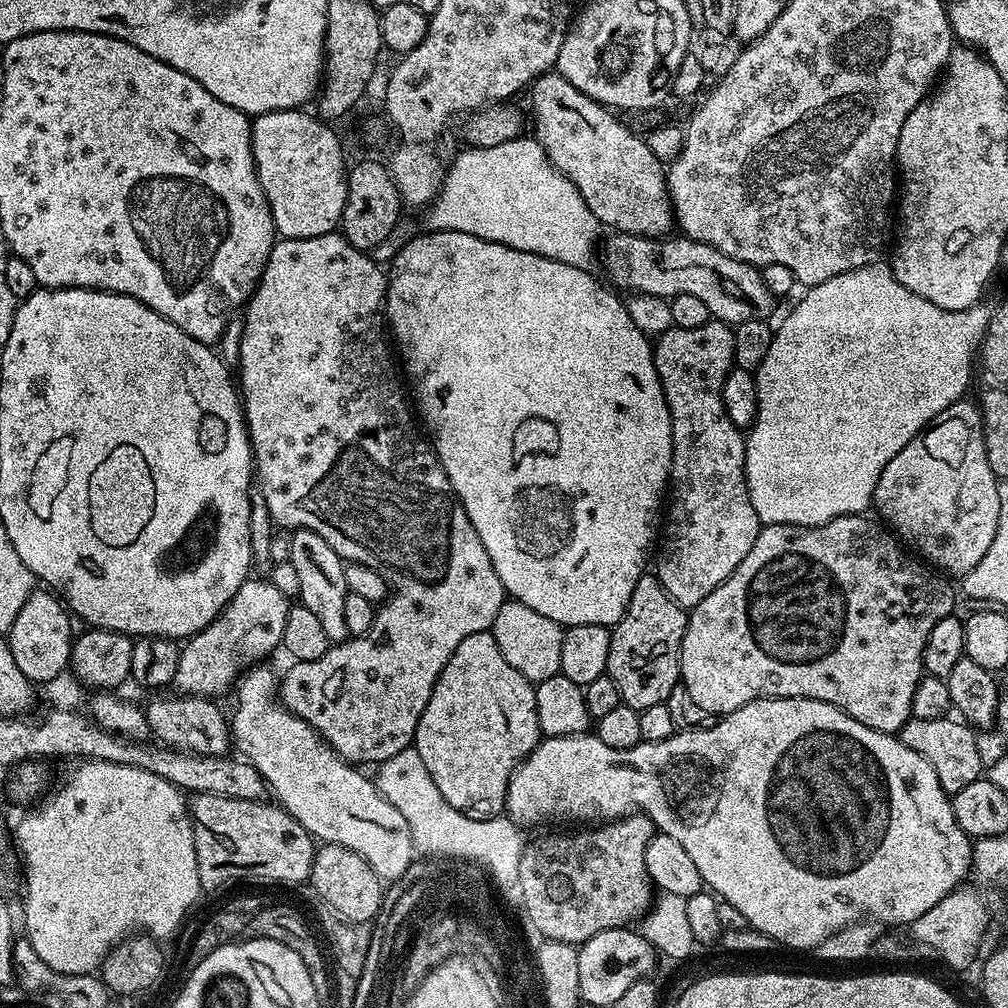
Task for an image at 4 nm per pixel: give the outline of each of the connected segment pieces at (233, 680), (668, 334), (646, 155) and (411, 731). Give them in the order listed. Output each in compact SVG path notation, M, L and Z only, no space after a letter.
M268 578L245 580L224 611L181 647L175 691L189 696L220 698L228 687L229 691L239 681L245 670L259 665L263 656L281 647L289 607L290 600Z
M710 318L702 326L670 327L655 337L652 357L672 419L670 503L666 508L662 535L654 556L654 574L662 582L666 594L674 598L674 602L691 610L698 602L702 602L702 598L706 598L706 594L710 594L719 584L726 582L730 574L734 574L738 562L750 554L750 546L754 546L762 527L758 514L754 514L754 506L744 481L746 436L734 426L734 422L730 422L724 405L724 383L734 367L733 325Z
M553 70L532 81L527 93L530 109L530 128L533 128L534 139L548 155L548 161L574 186L578 186L578 194L590 206L594 218L599 220L605 229L616 232L629 232L635 236L654 236L664 238L674 228L672 202L668 199L668 182L666 168L658 157L650 150L647 139L643 135L635 136L613 109L599 104L594 98L579 92L559 72Z
M339 231L327 232L321 236L315 236L314 238L294 238L293 240L286 240L283 238L277 239L276 243L272 245L272 249L268 255L268 265L265 266L264 273L260 276L259 285L256 291L252 293L250 299L247 301L246 307L243 309L243 312L245 311L244 317L242 317L244 329L242 330L240 362L238 365L238 371L240 371L240 376L238 372L238 391L242 397L244 423L248 426L248 439L252 441L254 480L258 485L258 491L260 491L262 498L266 502L266 506L269 507L269 512L272 515L273 521L275 521L279 527L281 524L282 527L289 527L288 529L291 529L293 527L292 508L304 508L305 516L304 520L302 520L303 527L309 528L311 532L318 534L322 538L326 538L328 545L331 546L334 551L339 552L345 561L352 562L357 560L361 564L368 565L369 568L383 570L384 578L388 582L390 595L375 609L372 625L362 636L352 636L343 642L337 643L335 646L329 647L328 652L322 654L322 658L314 658L314 662L295 661L295 663L291 665L293 668L290 669L285 676L282 676L282 679L278 684L281 693L300 692L296 696L296 700L300 704L308 703L308 712L306 711L308 725L311 726L311 728L313 728L313 730L315 730L315 732L321 736L321 738L323 738L323 740L326 741L340 757L348 761L349 764L355 764L357 766L365 766L364 764L379 766L383 764L384 761L394 758L394 754L398 754L402 750L413 747L416 739L416 731L418 730L418 722L422 718L422 710L426 710L426 702L430 702L430 694L434 694L434 686L438 682L438 674L442 674L446 662L450 662L450 654L454 654L454 650L458 650L458 642L462 642L462 638L466 638L475 632L489 631L494 622L494 618L498 618L498 610L502 610L502 606L506 599L506 593L502 586L502 582L494 570L494 562L490 562L490 554L486 554L486 546L482 546L482 538L478 538L478 530L474 530L470 518L466 518L466 510L460 505L459 498L454 494L454 490L450 486L450 478L446 474L446 470L440 464L440 460L436 457L433 445L429 443L425 437L425 441L420 437L420 432L416 429L417 421L414 419L414 412L410 407L409 397L408 400L404 397L404 392L400 389L399 382L396 381L396 368L392 365L391 354L388 353L388 344L390 348L390 340L386 335L386 316L384 313L386 308L386 297L388 294L388 276L386 275L385 269L383 272L383 270L368 256L371 255L369 255L367 251L355 248L355 246L353 246L353 244L351 244L351 242L349 242Z

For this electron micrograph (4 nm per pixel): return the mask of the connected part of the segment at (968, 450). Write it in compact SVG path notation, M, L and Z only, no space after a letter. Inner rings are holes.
M968 399L955 400L914 439L906 442L906 446L890 458L886 470L882 470L878 478L878 486L872 491L875 511L880 511L879 519L917 557L923 558L933 569L956 578L963 578L981 562L998 530L999 516L998 477L990 470L986 458L984 419L979 403Z

